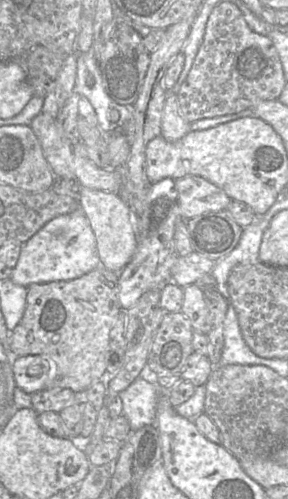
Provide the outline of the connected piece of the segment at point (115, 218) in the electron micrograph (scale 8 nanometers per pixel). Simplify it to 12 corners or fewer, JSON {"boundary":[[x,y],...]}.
{"boundary":[[81,187],[101,266],[120,273],[137,248],[118,193]]}

